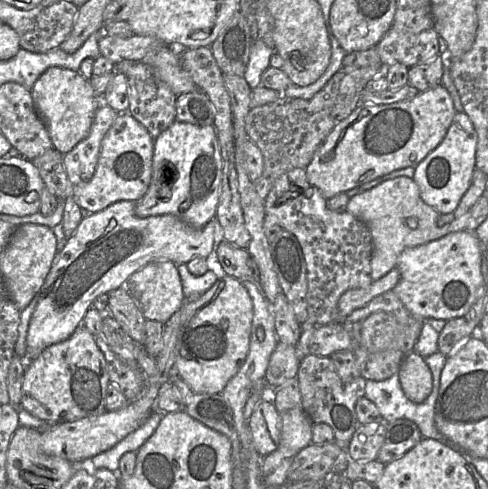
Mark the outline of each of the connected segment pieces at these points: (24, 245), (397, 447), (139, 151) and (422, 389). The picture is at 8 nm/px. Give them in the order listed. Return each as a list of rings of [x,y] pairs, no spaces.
[[[31,223],[15,228],[1,257],[1,271],[8,295],[20,311],[39,293],[57,252],[57,239],[51,228]]]
[[[401,418],[386,423],[386,437],[377,459],[388,464],[403,456],[422,438],[418,426],[411,420]]]
[[[128,112],[119,113],[101,142],[93,177],[72,187],[75,203],[87,213],[96,213],[123,200],[138,201],[148,190],[152,175],[154,139]]]
[[[411,351],[402,361],[398,371],[405,396],[415,403],[423,402],[432,390],[432,374],[424,358]]]

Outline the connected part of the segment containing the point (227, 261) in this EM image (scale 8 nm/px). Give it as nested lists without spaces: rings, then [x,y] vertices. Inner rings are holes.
[[[223,239],[217,248],[217,257],[227,275],[259,285],[258,267],[246,249]]]

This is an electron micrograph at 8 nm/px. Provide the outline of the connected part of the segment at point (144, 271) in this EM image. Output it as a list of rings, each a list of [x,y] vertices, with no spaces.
[[[170,260],[149,262],[128,278],[125,287],[146,320],[163,324],[185,300],[177,264]]]

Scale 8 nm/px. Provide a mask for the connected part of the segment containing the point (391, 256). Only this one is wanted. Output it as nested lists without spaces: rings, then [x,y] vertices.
[[[408,177],[385,181],[351,197],[346,211],[362,221],[369,229],[372,238],[372,281],[380,279],[395,268],[397,258],[404,249],[437,240],[448,233],[460,230],[458,219],[444,226],[438,226],[437,221],[441,214],[422,200],[418,185],[413,178]]]

